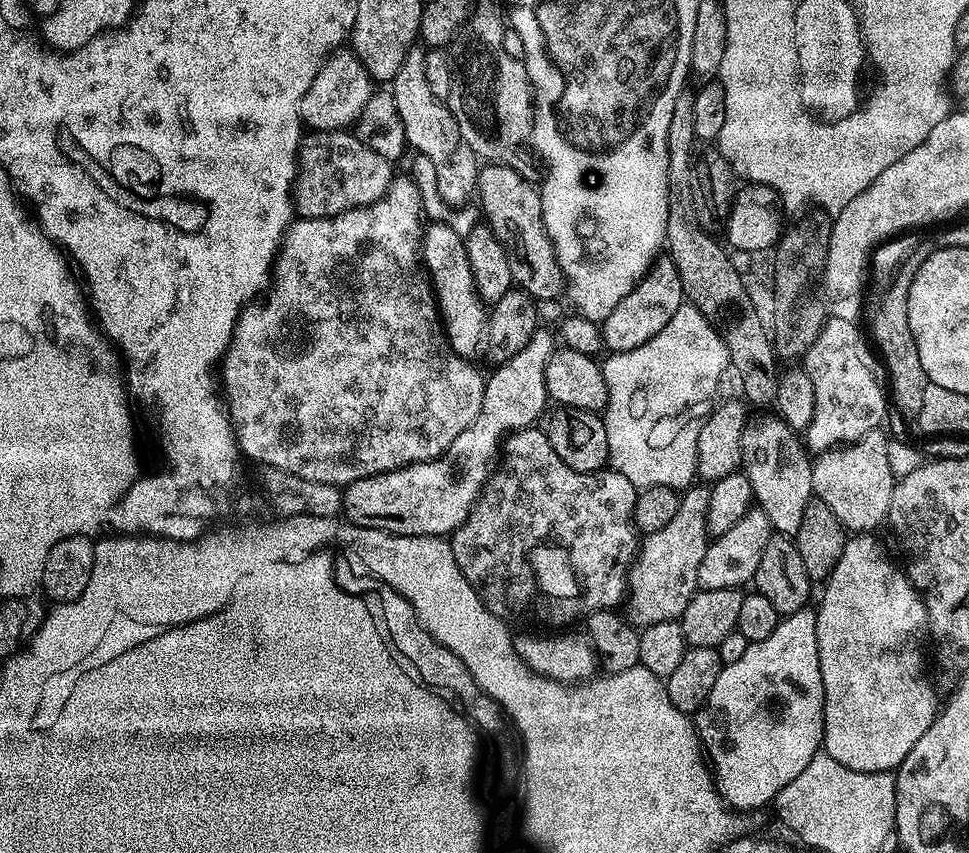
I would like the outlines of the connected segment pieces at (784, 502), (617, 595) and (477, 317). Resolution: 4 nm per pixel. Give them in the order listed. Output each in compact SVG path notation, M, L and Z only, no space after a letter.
M782 422L776 424L756 424L748 426L741 438L742 466L750 478L752 495L757 507L761 508L771 522L775 533L794 538L802 526L803 511L813 499L813 470L811 459L805 445L798 441L797 433L787 428Z
M539 427L524 428L521 432L509 435L506 440L506 451L502 456L502 463L493 473L491 480L484 485L484 490L468 516L468 523L451 533L450 543L454 550L454 558L462 570L462 574L468 578L475 588L480 600L494 615L505 621L520 620L525 616L528 620L537 620L540 624L568 624L571 620L587 618L597 608L615 609L616 603L625 599L630 588L630 569L638 553L638 529L632 519L638 490L622 474L611 470L594 472L575 472L554 454L554 446L550 446L547 431Z
M429 223L422 232L422 264L426 269L426 275L436 293L436 303L440 310L440 318L444 326L444 332L448 335L448 341L452 349L460 356L474 358L480 352L480 347L485 347L486 333L488 331L489 313L486 311L485 301L476 292L474 274L470 268L470 258L464 245L464 236L456 233L448 224Z

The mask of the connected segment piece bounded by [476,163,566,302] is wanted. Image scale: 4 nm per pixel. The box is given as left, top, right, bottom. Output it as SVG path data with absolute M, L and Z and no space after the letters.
M485 163L480 169L480 176L476 180L478 197L484 210L486 222L502 242L502 246L508 255L508 261L512 263L512 283L521 288L526 294L530 294L537 302L543 300L556 300L563 297L566 292L564 275L558 264L556 251L552 245L550 234L546 230L546 222L542 218L542 198L540 189L529 177L510 170L505 164Z

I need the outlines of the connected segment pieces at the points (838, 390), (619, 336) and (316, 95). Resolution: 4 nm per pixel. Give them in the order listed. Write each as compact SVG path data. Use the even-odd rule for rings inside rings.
M829 316L822 334L814 340L814 346L804 355L802 370L814 385L816 428L822 426L822 408L842 404L842 396L872 396L868 404L886 404L886 388L880 385L876 372L872 369L874 352L869 341L860 333L857 321Z
M657 255L644 279L636 283L630 294L626 294L626 298L622 298L622 302L618 302L618 306L614 306L612 313L602 321L605 349L609 353L625 352L642 346L642 342L650 342L650 338L654 338L654 334L658 334L658 330L662 330L662 326L666 326L666 322L674 318L674 313L685 302L676 265L669 255Z
M337 50L329 55L323 67L320 68L310 90L304 96L300 114L309 129L318 128L316 130L321 133L348 130L359 121L373 93L372 74L360 61L360 57L351 50Z

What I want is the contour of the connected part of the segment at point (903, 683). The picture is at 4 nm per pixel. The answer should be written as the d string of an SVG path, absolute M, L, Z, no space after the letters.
M852 534L844 541L842 558L838 558L838 566L828 575L826 583L823 585L824 597L816 611L818 618L818 658L822 666L822 686L824 687L824 742L823 751L827 752L834 762L842 762L850 770L859 772L892 772L900 767L900 763L914 750L914 742L930 730L938 711L938 700L936 704L936 688L927 680L920 676L920 671L924 668L924 656L920 653L920 635L925 635L928 627L928 611L924 605L924 599L908 579L903 567L896 568L896 564L884 553L884 548L875 540L872 534Z

